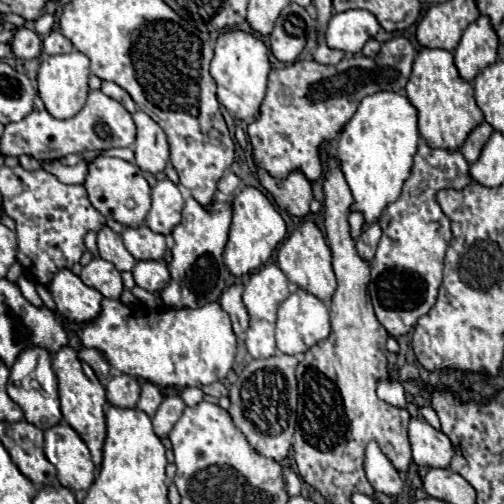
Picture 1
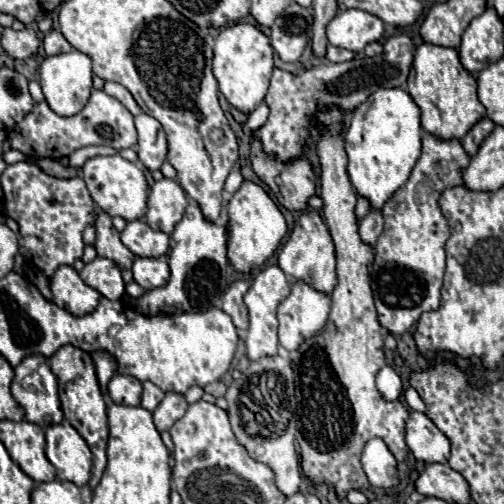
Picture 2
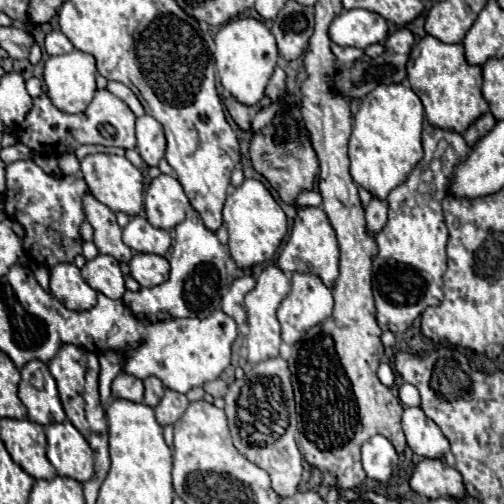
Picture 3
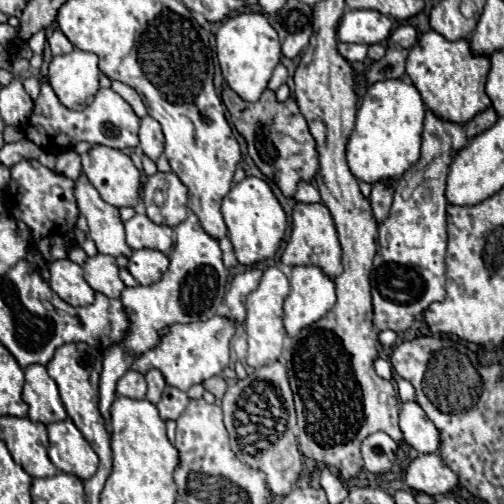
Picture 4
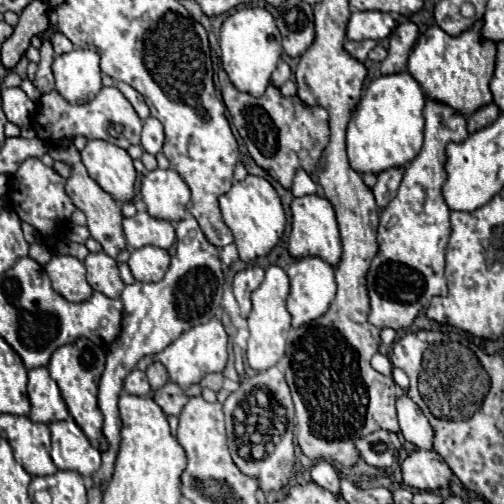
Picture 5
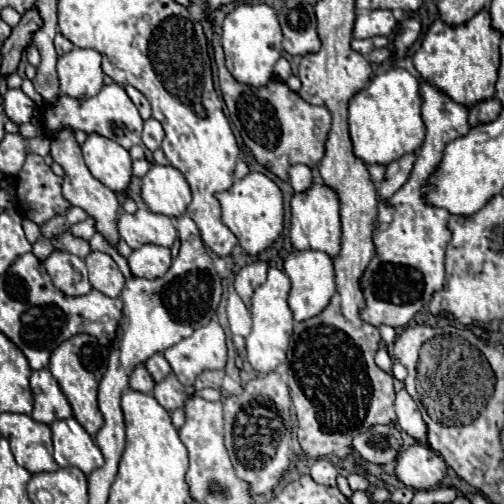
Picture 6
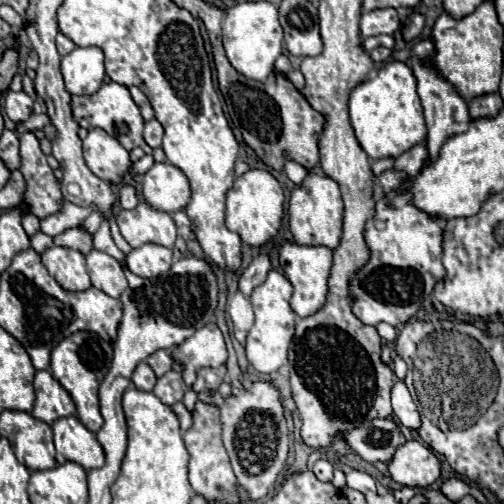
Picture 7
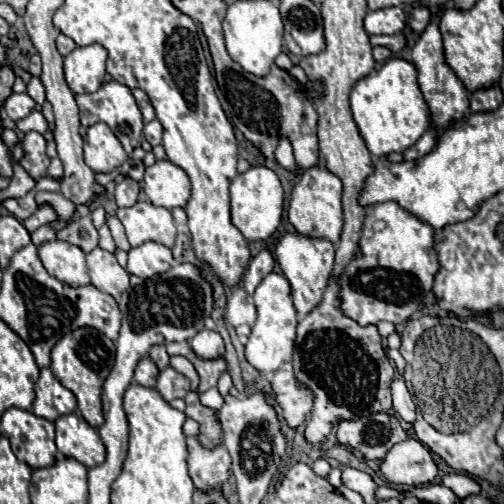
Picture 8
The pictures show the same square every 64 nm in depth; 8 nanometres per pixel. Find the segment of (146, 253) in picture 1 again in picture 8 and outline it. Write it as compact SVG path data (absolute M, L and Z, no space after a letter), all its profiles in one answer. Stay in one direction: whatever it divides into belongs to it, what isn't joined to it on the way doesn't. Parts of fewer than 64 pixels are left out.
M136 202L130 208L118 208L118 220L122 222L132 246L140 246L148 240L168 248L174 246L176 226L166 208L158 208L150 202Z

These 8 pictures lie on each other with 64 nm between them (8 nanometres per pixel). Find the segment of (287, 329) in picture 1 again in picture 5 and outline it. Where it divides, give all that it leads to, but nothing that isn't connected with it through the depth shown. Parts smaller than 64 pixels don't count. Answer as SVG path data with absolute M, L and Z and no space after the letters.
M302 258L298 262L292 262L292 266L288 268L288 276L290 276L290 294L286 300L286 310L292 316L292 328L300 328L302 324L320 318L332 304L336 296L334 270L320 258Z

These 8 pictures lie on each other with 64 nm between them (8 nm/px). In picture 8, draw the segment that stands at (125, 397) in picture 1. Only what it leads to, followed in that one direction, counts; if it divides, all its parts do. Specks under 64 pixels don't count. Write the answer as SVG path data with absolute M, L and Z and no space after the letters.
M142 358L134 370L134 380L140 384L140 386L146 386L146 388L154 388L156 386L156 380L158 380L158 368L156 364L150 360L150 358Z

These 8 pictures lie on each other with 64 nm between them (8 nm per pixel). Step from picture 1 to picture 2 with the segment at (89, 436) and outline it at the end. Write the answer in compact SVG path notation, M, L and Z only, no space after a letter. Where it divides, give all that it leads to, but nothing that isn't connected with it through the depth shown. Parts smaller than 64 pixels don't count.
M64 346L60 348L54 356L48 358L48 364L52 372L58 378L58 392L60 392L60 402L62 402L62 412L66 420L80 432L80 436L86 440L86 444L92 450L94 456L94 468L92 468L92 480L90 488L94 488L106 468L106 442L108 442L108 422L106 422L106 404L104 396L100 392L98 382L88 382L84 380L84 352L76 346Z

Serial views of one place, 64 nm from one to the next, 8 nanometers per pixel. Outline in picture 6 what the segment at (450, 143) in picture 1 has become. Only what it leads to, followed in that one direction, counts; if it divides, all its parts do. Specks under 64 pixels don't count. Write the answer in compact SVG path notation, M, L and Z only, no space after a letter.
M484 10L462 26L448 26L442 20L436 20L424 34L420 48L412 56L412 64L418 70L420 80L438 88L456 104L470 108L472 104L494 96L500 66L500 38L500 32L490 26L490 14Z

